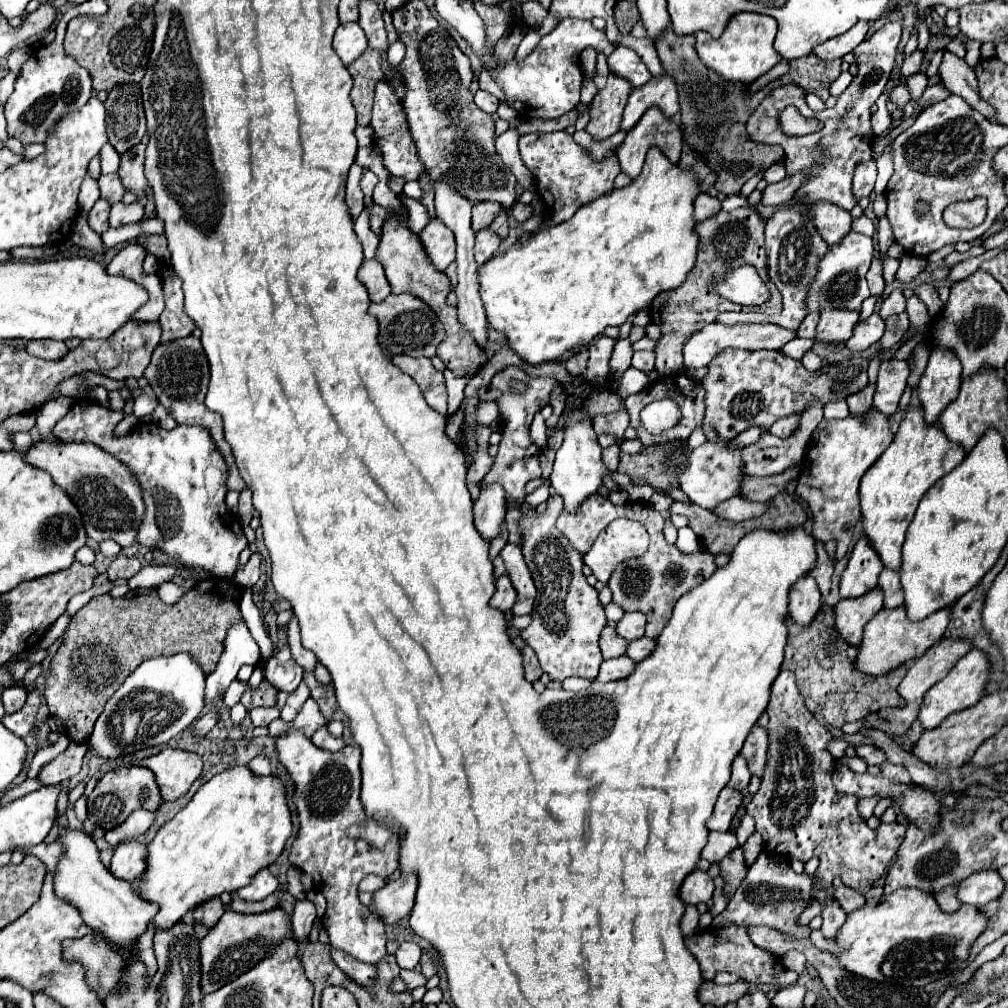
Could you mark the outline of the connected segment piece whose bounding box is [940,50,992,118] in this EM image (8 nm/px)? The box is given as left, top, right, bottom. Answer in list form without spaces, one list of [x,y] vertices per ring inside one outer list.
[[[944,52],[942,64],[940,64],[940,76],[944,86],[952,92],[962,96],[974,110],[978,110],[982,116],[992,116],[992,106],[984,104],[978,94],[978,84],[976,84],[976,74],[974,70],[960,58],[956,58],[952,52]]]

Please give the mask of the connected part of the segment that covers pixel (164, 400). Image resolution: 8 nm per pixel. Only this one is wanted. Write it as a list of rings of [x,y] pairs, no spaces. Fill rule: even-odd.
[[[188,336],[188,338],[180,338],[180,340],[174,340],[170,344],[160,344],[154,354],[152,354],[152,362],[150,366],[146,368],[146,378],[152,386],[152,390],[156,392],[156,396],[160,398],[160,404],[172,414],[172,418],[178,422],[178,424],[200,424],[204,428],[210,430],[212,434],[212,440],[216,442],[218,450],[222,452],[228,468],[230,468],[230,476],[228,476],[228,490],[242,490],[246,484],[234,464],[234,456],[232,456],[232,450],[228,446],[228,442],[224,440],[224,432],[222,432],[222,418],[220,414],[208,410],[204,406],[204,396],[206,396],[206,388],[208,388],[208,360],[206,360],[206,354],[202,350],[202,344],[198,338],[194,336]]]

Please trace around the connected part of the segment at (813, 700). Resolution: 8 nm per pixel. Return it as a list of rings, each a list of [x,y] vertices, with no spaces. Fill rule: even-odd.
[[[824,606],[810,626],[802,628],[792,618],[786,622],[788,626],[788,644],[786,644],[786,656],[782,668],[788,668],[796,674],[796,686],[800,694],[804,696],[806,706],[820,714],[830,726],[840,728],[844,722],[856,722],[862,720],[866,714],[882,710],[882,708],[900,708],[904,706],[904,698],[896,692],[900,680],[904,678],[908,666],[900,666],[888,676],[874,678],[868,674],[862,674],[856,670],[854,660],[858,654],[858,648],[846,644],[840,640],[836,628],[834,628],[834,610]]]

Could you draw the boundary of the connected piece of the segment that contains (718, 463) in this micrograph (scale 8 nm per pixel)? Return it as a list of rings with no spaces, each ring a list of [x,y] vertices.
[[[706,442],[700,448],[688,452],[688,464],[680,466],[678,488],[690,498],[690,502],[712,510],[720,502],[740,494],[740,448],[730,448],[728,442]]]

